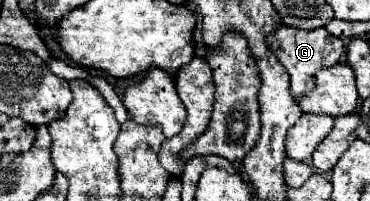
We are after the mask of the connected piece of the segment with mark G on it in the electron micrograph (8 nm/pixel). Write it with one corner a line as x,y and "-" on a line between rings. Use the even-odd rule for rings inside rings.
283,25
277,31
273,31
273,35
267,35
267,45
277,55
277,59
287,69
287,73
291,75
291,95
295,99
315,87
315,73
319,69
339,63
339,59
343,55
343,41
339,37
331,35
327,29
301,31
301,29

